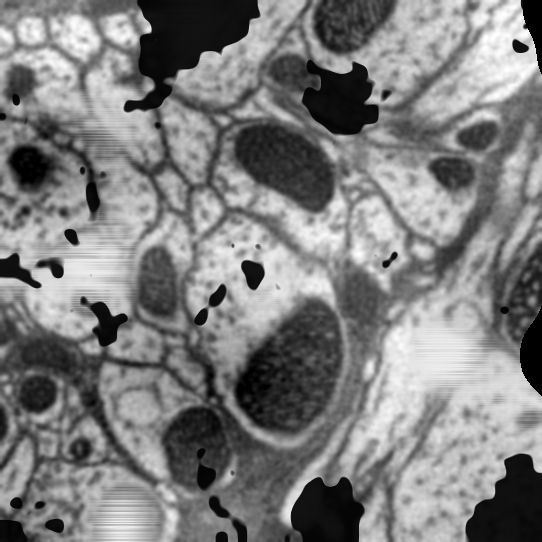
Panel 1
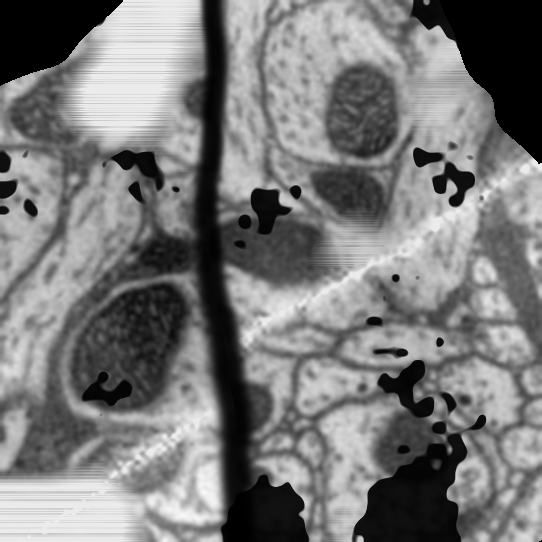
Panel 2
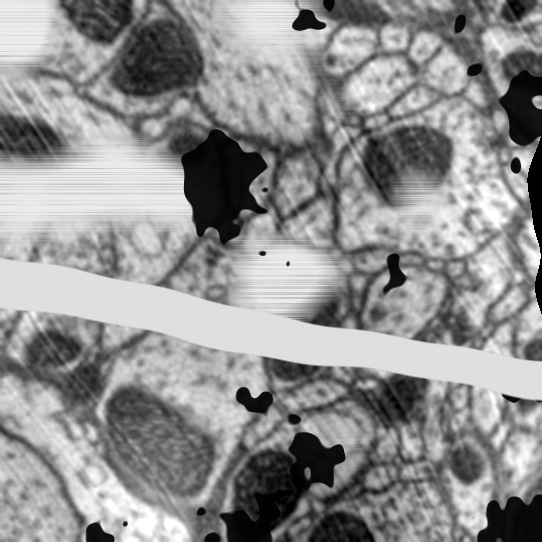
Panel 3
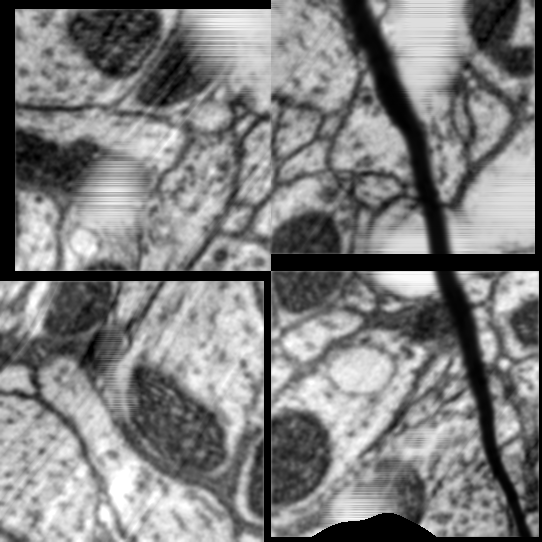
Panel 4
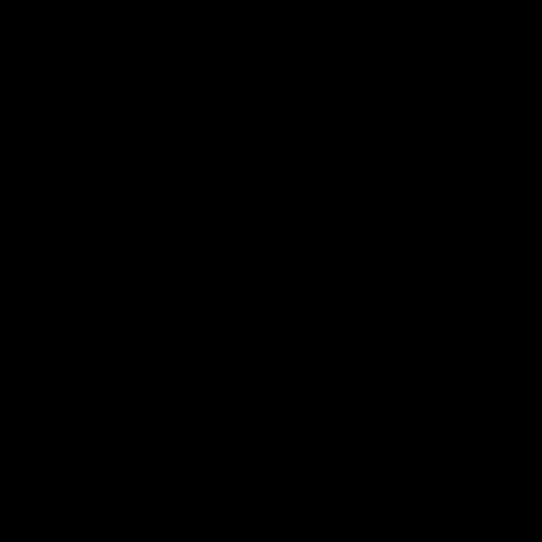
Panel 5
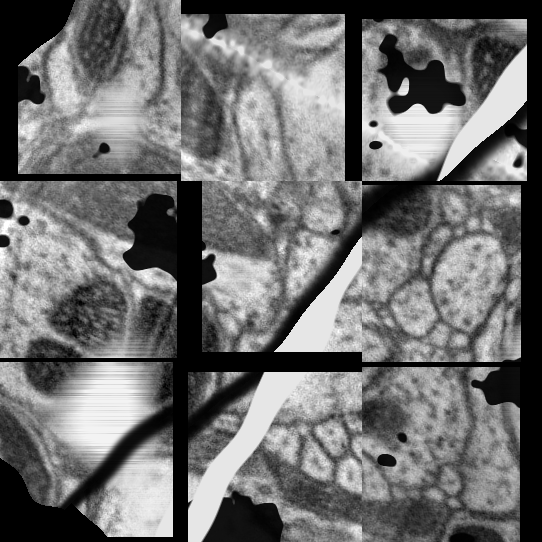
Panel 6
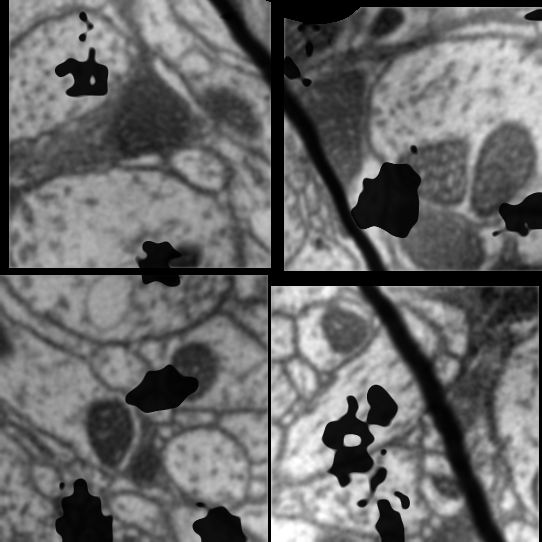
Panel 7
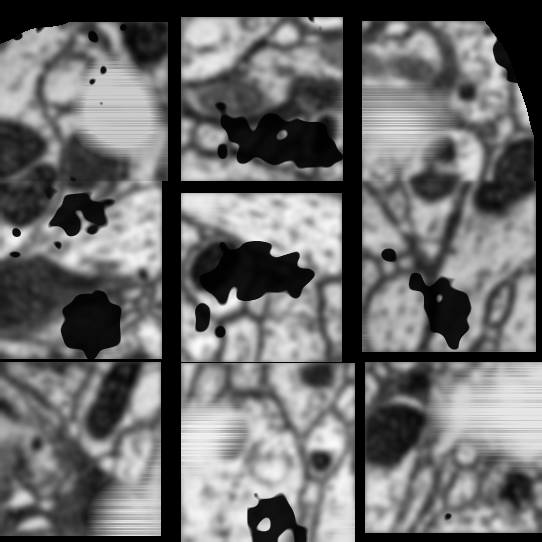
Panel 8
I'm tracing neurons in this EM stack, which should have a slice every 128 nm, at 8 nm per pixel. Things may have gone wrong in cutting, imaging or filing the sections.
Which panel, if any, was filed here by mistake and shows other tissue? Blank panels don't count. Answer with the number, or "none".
none

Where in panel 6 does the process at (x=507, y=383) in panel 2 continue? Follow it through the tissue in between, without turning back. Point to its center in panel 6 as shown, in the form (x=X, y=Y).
(x=333, y=435)

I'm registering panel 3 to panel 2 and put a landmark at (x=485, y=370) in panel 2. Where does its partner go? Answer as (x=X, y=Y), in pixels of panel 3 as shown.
(x=376, y=67)

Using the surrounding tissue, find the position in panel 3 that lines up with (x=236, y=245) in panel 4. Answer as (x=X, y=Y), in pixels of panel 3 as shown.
(x=217, y=262)

